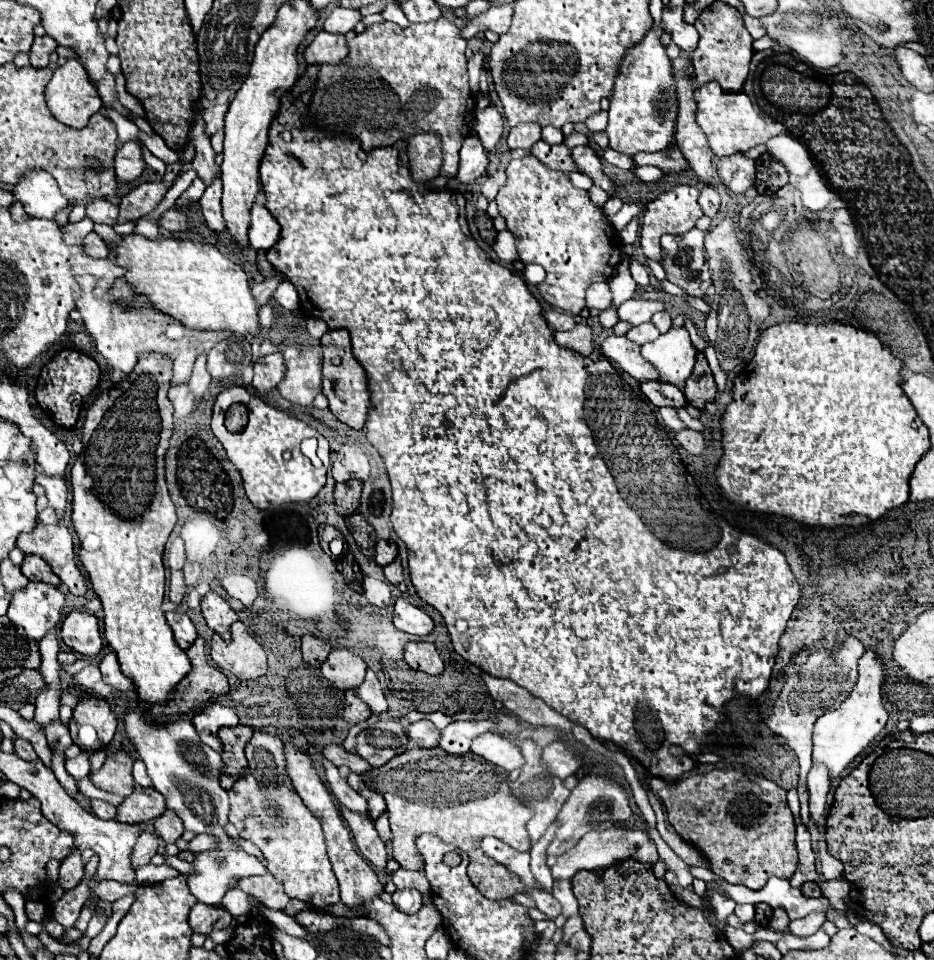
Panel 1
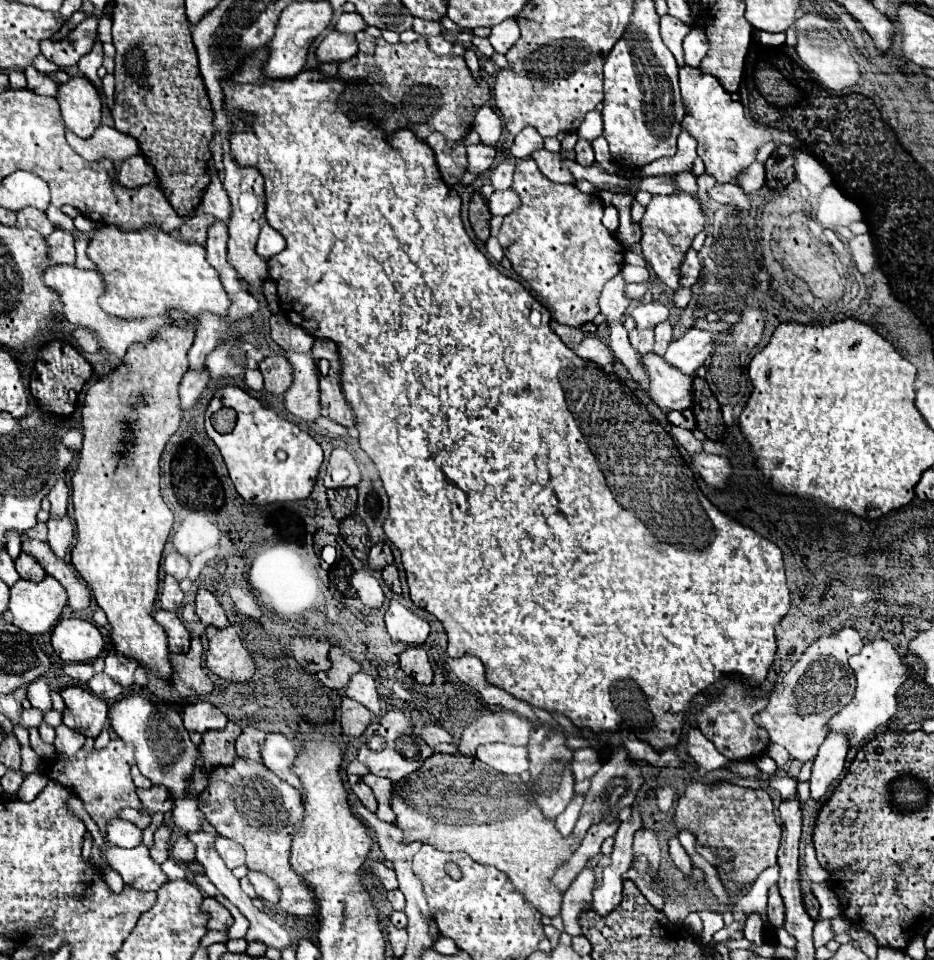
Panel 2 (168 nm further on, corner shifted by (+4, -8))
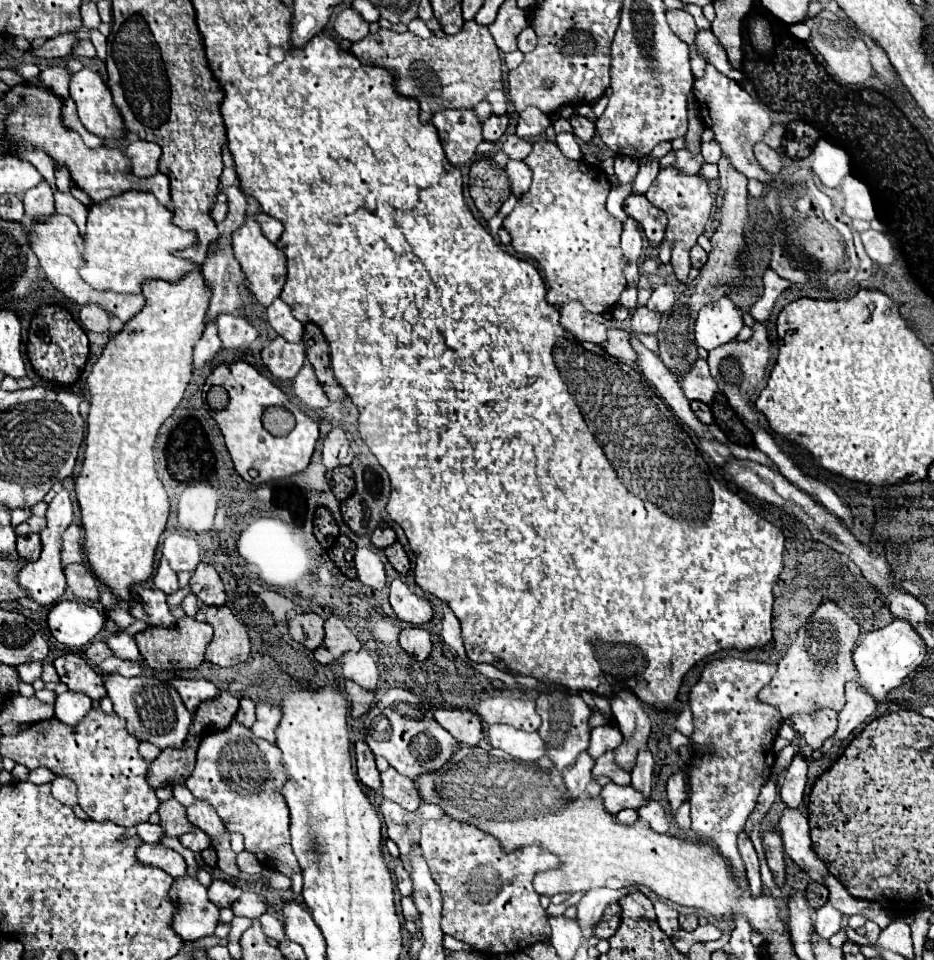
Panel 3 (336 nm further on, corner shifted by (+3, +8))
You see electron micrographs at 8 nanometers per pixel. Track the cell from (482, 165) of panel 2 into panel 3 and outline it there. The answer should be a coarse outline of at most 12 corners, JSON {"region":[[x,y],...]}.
{"region":[[490,116],[482,124],[486,142],[498,142],[506,132],[506,116]]}

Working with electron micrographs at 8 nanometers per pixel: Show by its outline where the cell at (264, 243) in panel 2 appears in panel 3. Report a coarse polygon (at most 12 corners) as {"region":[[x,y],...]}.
{"region":[[256,214],[264,236],[270,242],[282,236],[282,224],[276,218]]}

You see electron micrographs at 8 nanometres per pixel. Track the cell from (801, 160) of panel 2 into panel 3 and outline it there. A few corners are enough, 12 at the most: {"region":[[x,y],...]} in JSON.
{"region":[[818,140],[810,168],[824,186],[836,188],[850,174],[842,148]]}

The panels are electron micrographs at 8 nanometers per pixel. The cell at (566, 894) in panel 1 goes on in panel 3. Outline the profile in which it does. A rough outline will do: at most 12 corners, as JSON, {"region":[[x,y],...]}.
{"region":[[606,784],[600,792],[610,814],[638,810],[648,800],[632,786]]}

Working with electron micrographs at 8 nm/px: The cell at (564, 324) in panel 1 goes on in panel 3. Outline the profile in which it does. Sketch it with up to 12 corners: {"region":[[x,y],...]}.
{"region":[[578,302],[560,308],[576,340],[602,344],[610,324]]}

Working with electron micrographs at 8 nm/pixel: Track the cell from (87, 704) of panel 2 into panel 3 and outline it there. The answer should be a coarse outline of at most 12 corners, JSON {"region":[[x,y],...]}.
{"region":[[78,654],[56,658],[60,682],[98,702],[104,678]]}

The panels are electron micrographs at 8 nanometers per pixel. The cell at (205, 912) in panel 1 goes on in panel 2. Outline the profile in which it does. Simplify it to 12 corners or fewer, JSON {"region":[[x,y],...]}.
{"region":[[205,898],[211,914],[209,930],[227,930],[233,916],[215,898]]}

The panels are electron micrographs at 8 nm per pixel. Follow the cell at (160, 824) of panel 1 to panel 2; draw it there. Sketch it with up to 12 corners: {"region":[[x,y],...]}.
{"region":[[187,836],[175,840],[171,856],[177,862],[195,860],[195,844]]}

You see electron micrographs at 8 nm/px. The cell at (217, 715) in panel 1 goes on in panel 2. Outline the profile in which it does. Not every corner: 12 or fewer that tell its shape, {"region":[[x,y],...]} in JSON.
{"region":[[207,700],[181,710],[191,740],[205,730],[223,728],[227,716]]}

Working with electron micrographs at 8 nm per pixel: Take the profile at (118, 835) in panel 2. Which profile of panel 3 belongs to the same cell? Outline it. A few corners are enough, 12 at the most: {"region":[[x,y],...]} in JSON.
{"region":[[150,822],[136,824],[144,842],[156,844],[164,836],[162,828]]}

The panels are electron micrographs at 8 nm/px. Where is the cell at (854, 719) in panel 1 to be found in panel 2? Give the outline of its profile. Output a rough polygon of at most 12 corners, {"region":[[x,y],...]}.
{"region":[[887,640],[851,656],[853,700],[831,718],[849,744],[883,726],[911,676]]}

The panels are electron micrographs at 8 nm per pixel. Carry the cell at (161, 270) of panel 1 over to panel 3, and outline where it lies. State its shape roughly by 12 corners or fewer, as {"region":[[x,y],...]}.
{"region":[[152,194],[90,206],[80,276],[142,294],[200,270],[196,232]]}

